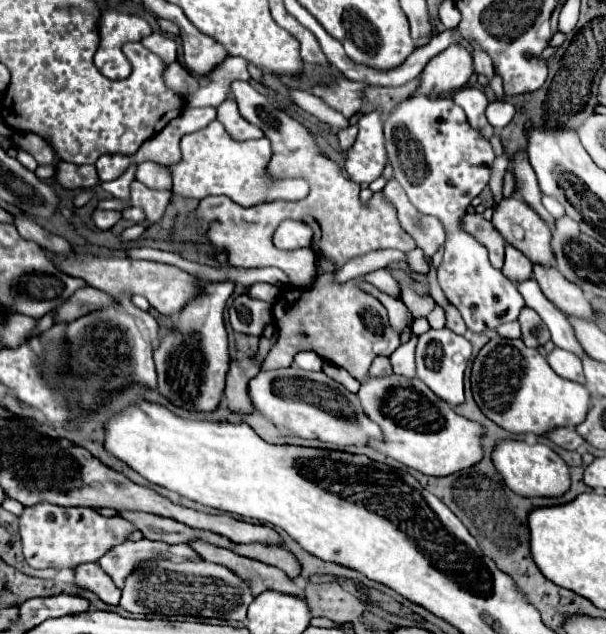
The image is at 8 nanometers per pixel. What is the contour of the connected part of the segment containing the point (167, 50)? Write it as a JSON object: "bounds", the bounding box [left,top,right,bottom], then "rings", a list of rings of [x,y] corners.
{"bounds":[142,31,178,65],"rings":[[[154,31],[152,35],[144,37],[142,43],[144,43],[144,47],[148,47],[152,53],[160,55],[160,59],[164,59],[166,65],[170,65],[170,63],[176,61],[176,49],[178,49],[178,45],[176,45],[176,41],[170,39],[168,35],[164,35],[164,33],[160,33],[160,31]]]}

